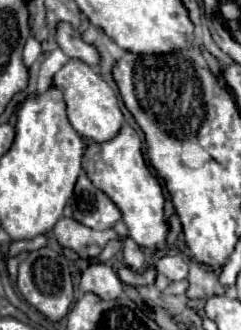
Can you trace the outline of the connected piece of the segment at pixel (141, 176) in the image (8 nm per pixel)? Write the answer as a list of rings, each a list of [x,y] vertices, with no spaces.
[[[123,125],[121,131],[103,143],[89,143],[83,155],[83,171],[101,189],[123,213],[123,221],[129,229],[129,237],[147,249],[163,247],[169,225],[163,221],[165,197],[159,181],[147,171],[147,165],[141,155],[141,139],[129,125]]]

